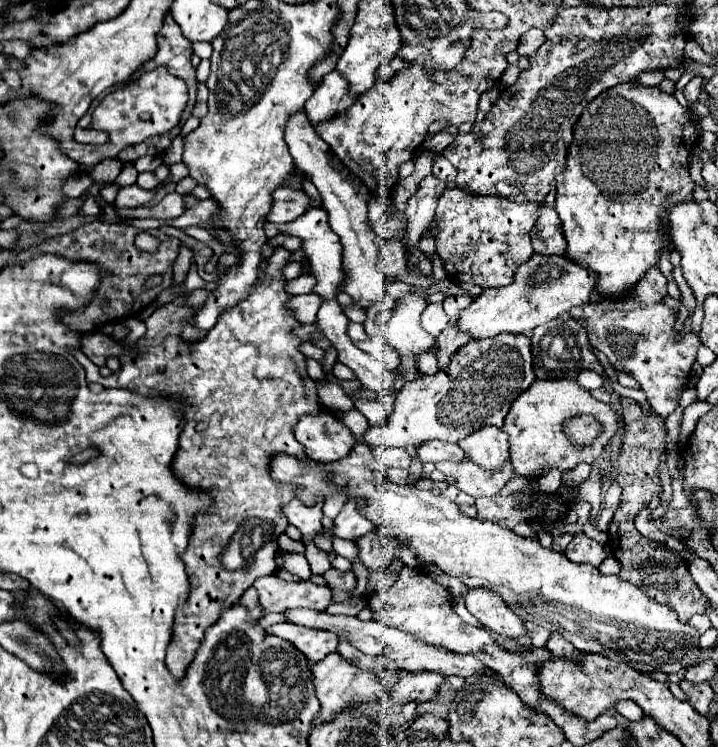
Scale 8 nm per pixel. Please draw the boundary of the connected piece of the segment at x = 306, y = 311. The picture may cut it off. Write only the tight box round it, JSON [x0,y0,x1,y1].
[284,294,320,324]

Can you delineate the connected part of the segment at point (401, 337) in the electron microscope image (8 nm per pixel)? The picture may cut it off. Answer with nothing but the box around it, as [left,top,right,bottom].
[384,292,436,382]

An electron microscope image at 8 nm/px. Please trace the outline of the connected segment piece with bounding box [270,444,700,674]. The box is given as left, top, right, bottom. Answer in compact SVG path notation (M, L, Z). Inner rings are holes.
M362 444L354 446L350 458L328 464L310 458L300 460L290 454L274 454L270 462L270 474L274 482L286 482L296 486L296 498L300 498L304 506L316 506L318 500L326 500L336 492L344 494L348 500L358 500L358 512L374 524L380 536L388 540L398 540L400 544L408 544L408 550L414 552L416 560L422 566L434 564L448 576L460 578L468 588L484 588L500 594L506 606L512 608L524 622L534 622L550 632L558 632L584 654L600 654L642 672L666 674L676 674L688 668L700 656L700 634L692 626L678 622L678 616L672 608L646 598L646 594L640 592L638 586L618 576L604 576L592 564L574 564L564 554L542 548L540 542L534 538L522 538L494 522L470 518L460 512L456 502L444 496L436 496L430 490L394 484L388 472L378 464L374 452Z

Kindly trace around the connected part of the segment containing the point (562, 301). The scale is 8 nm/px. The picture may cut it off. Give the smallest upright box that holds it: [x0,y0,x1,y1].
[456,254,596,340]

